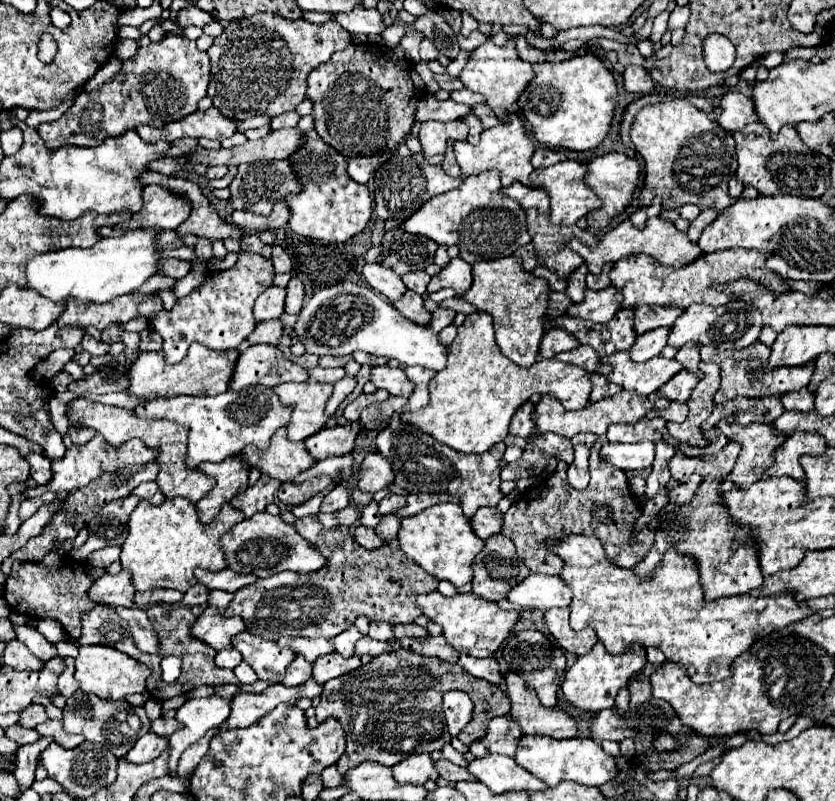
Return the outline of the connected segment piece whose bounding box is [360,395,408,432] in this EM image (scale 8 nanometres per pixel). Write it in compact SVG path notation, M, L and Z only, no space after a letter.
M390 395L381 404L366 406L360 415L362 426L368 430L380 432L390 422L392 415L402 409L407 402L408 399L403 396Z

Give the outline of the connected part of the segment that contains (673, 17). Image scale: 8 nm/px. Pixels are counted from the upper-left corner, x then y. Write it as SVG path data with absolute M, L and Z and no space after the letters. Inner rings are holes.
M676 6L674 12L670 14L670 20L668 20L668 30L676 30L676 28L684 28L686 22L688 22L688 14L690 14L690 8L688 6Z

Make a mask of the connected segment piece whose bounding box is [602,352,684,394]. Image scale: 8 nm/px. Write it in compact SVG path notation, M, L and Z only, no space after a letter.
M628 352L612 354L608 358L602 358L602 362L614 366L614 372L608 376L610 382L620 384L626 390L634 390L638 394L656 392L662 384L666 384L674 374L684 368L680 362L662 356L656 356L644 364L630 362Z

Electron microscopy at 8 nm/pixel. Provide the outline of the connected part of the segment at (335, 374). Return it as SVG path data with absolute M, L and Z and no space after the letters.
M316 366L316 368L310 370L310 380L316 380L316 382L334 384L344 376L346 376L344 368L320 368L320 366Z

